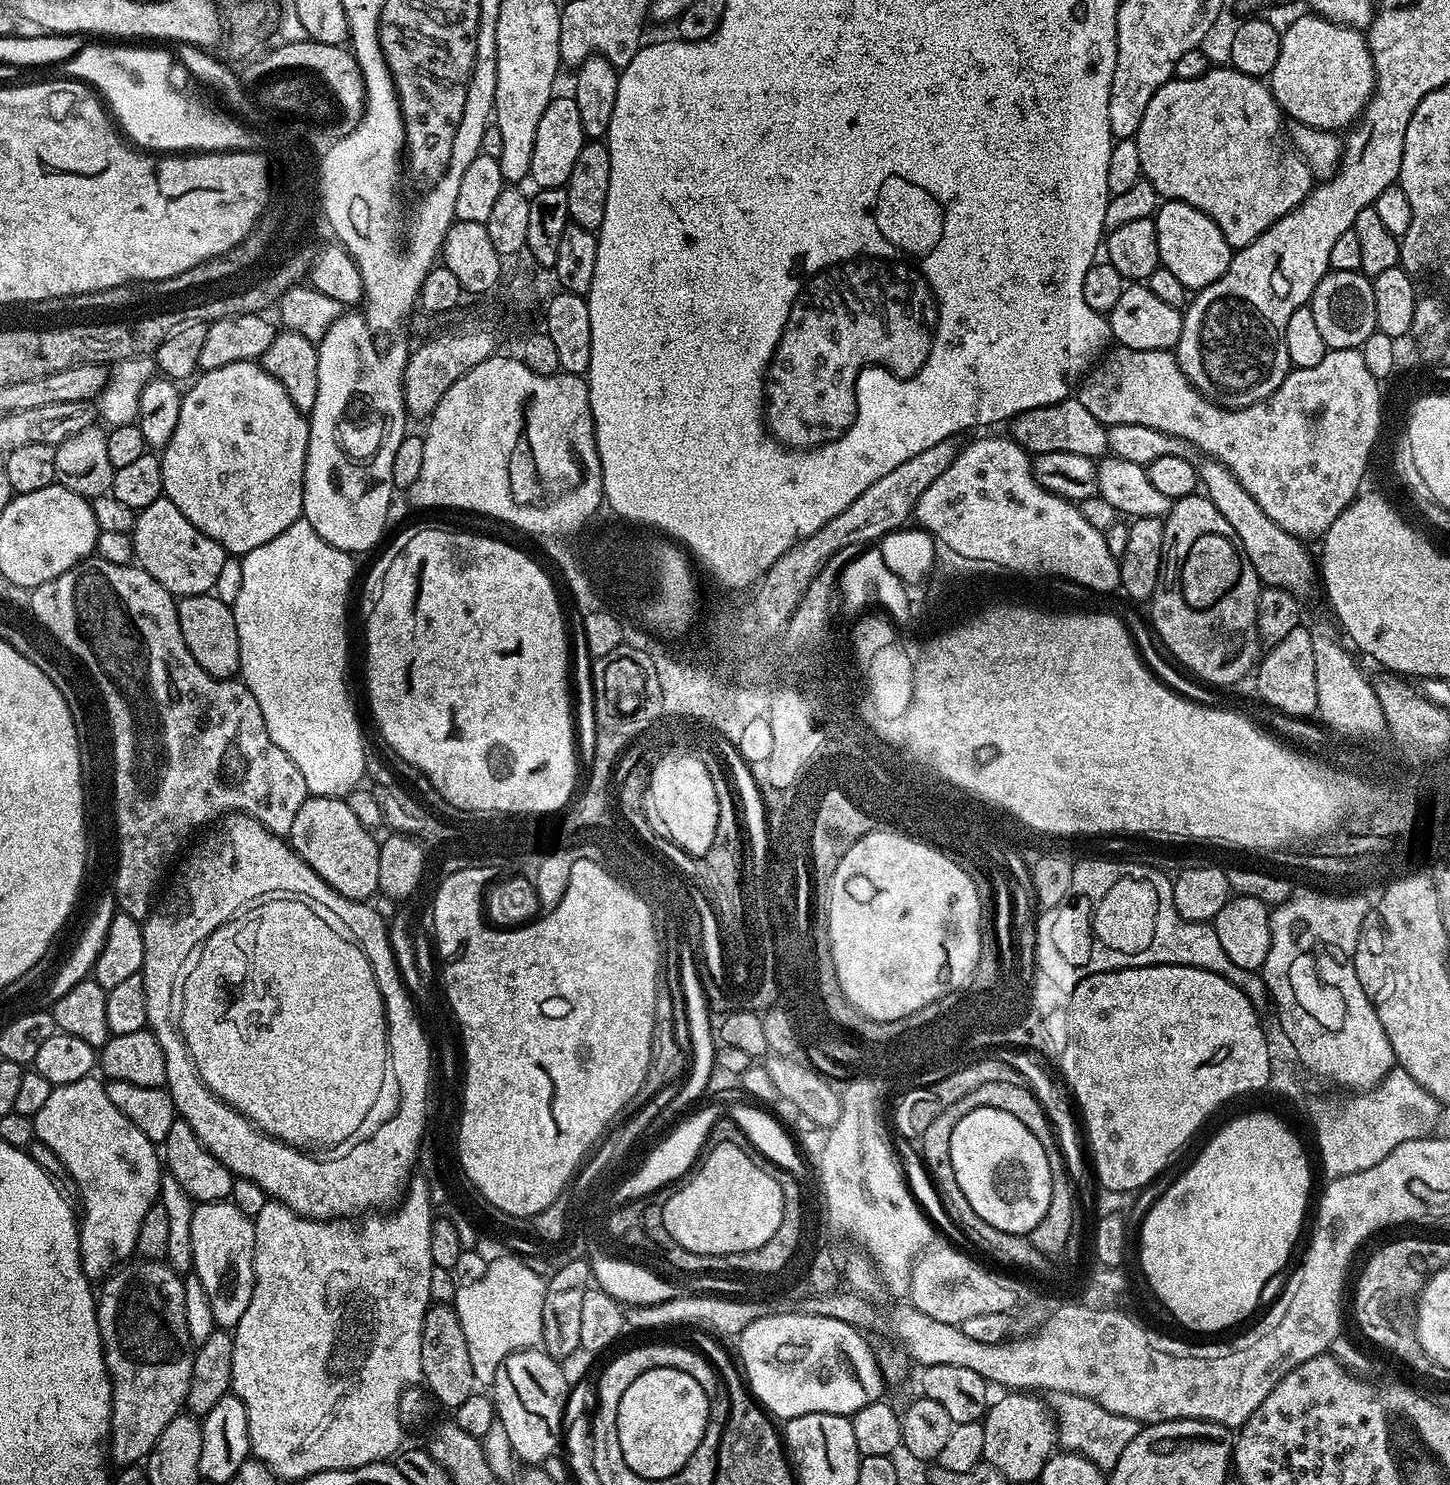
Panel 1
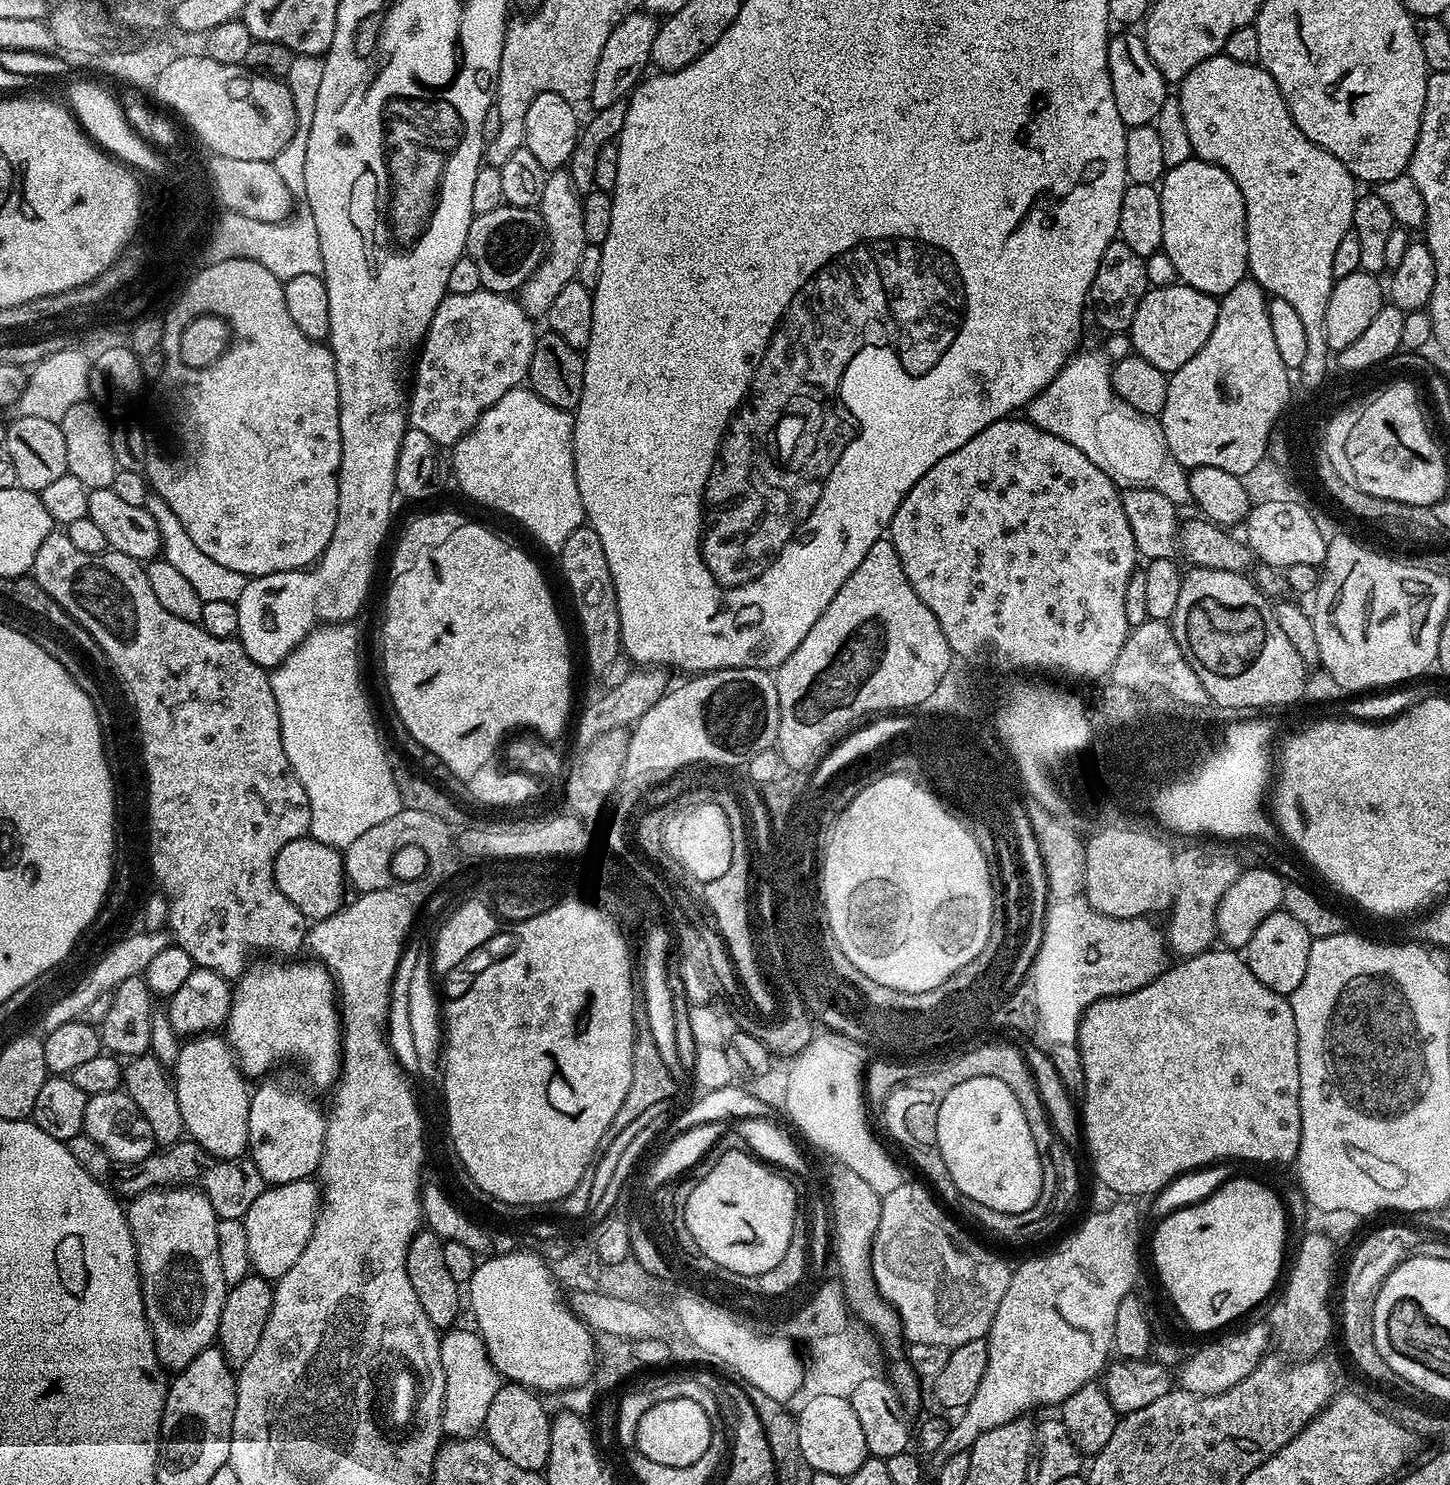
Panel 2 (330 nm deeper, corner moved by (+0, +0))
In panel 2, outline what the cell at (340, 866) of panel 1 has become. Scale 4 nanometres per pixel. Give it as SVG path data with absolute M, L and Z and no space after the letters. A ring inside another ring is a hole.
M311 835L286 842L286 846L278 850L274 878L278 890L282 890L282 894L286 894L286 898L290 898L290 902L294 902L309 921L325 920L345 907L346 879L341 849L313 840Z

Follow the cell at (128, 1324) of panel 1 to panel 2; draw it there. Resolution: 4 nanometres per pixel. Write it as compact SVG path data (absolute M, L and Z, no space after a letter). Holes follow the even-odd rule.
M191 1186L154 1188L151 1192L144 1192L140 1196L131 1197L126 1211L128 1213L128 1225L136 1243L136 1265L140 1271L140 1289L144 1295L144 1313L148 1315L148 1327L152 1329L152 1337L156 1343L156 1353L161 1365L169 1373L175 1374L186 1366L190 1366L190 1362L194 1362L194 1358L198 1358L198 1354L202 1354L202 1350L213 1347L214 1341L217 1339L216 1331L218 1330L218 1322L222 1318L222 1306L224 1305L226 1291L226 1285L222 1278L222 1262L218 1262L218 1226L216 1225L218 1217L214 1214L206 1194Z

